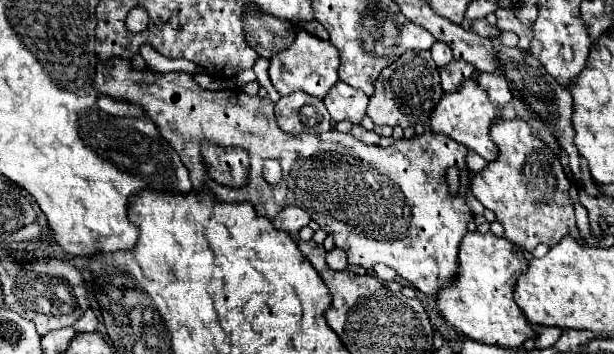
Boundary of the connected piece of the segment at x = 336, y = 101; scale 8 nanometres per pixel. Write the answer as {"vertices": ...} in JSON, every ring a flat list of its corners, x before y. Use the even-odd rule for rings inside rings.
{"vertices":[[337,82,323,98,323,102,333,120,349,120,351,124,361,124,369,98,361,90,355,90,345,82]]}

